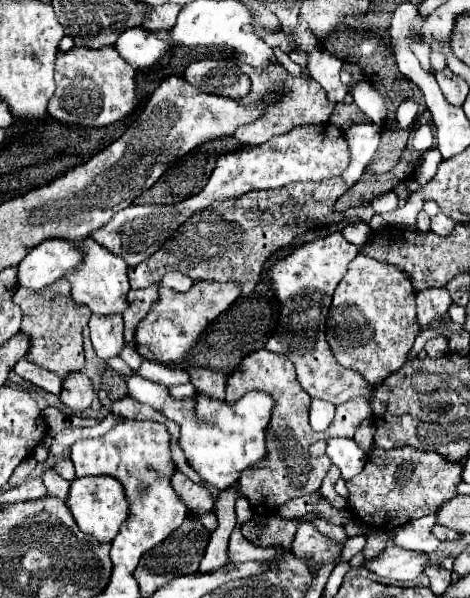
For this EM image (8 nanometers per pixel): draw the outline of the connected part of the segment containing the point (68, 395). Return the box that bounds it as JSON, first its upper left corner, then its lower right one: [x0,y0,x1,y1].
[60,372,96,412]

